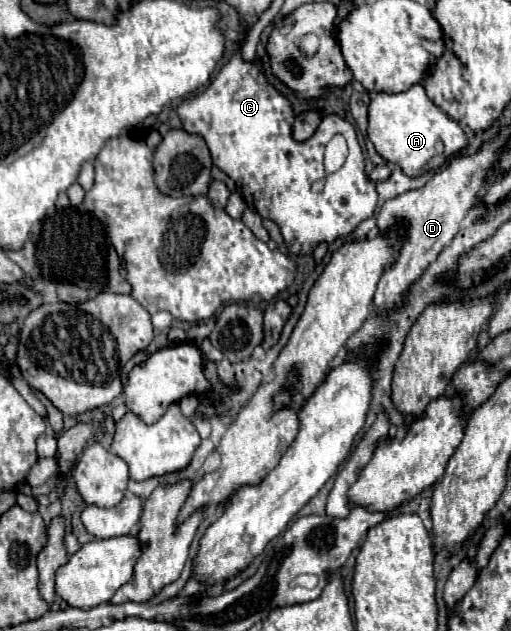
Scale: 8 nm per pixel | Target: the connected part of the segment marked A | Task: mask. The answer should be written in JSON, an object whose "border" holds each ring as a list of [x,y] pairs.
{"border":[[[415,84],[399,94],[373,94],[369,106],[367,134],[377,154],[383,156],[387,162],[397,164],[407,176],[421,176],[431,158],[449,158],[469,146],[463,128],[455,120],[447,118],[447,114],[427,98],[423,84]]]}

